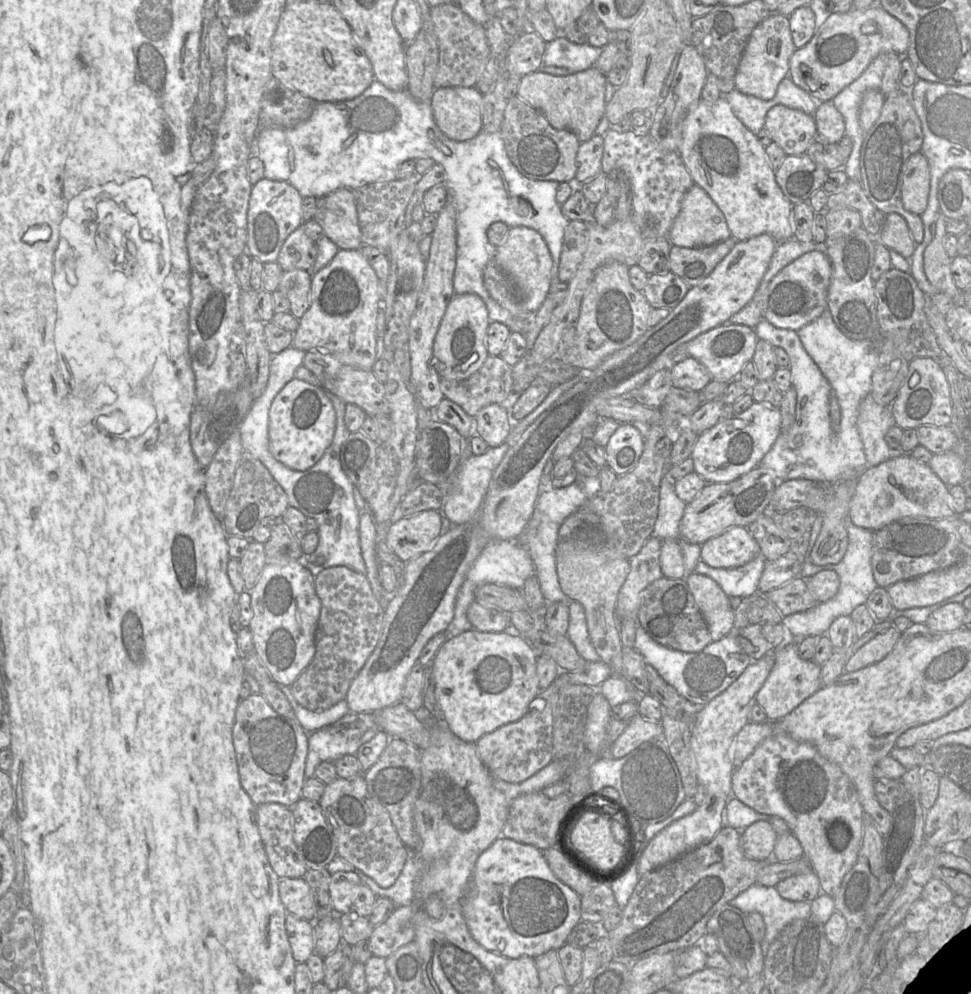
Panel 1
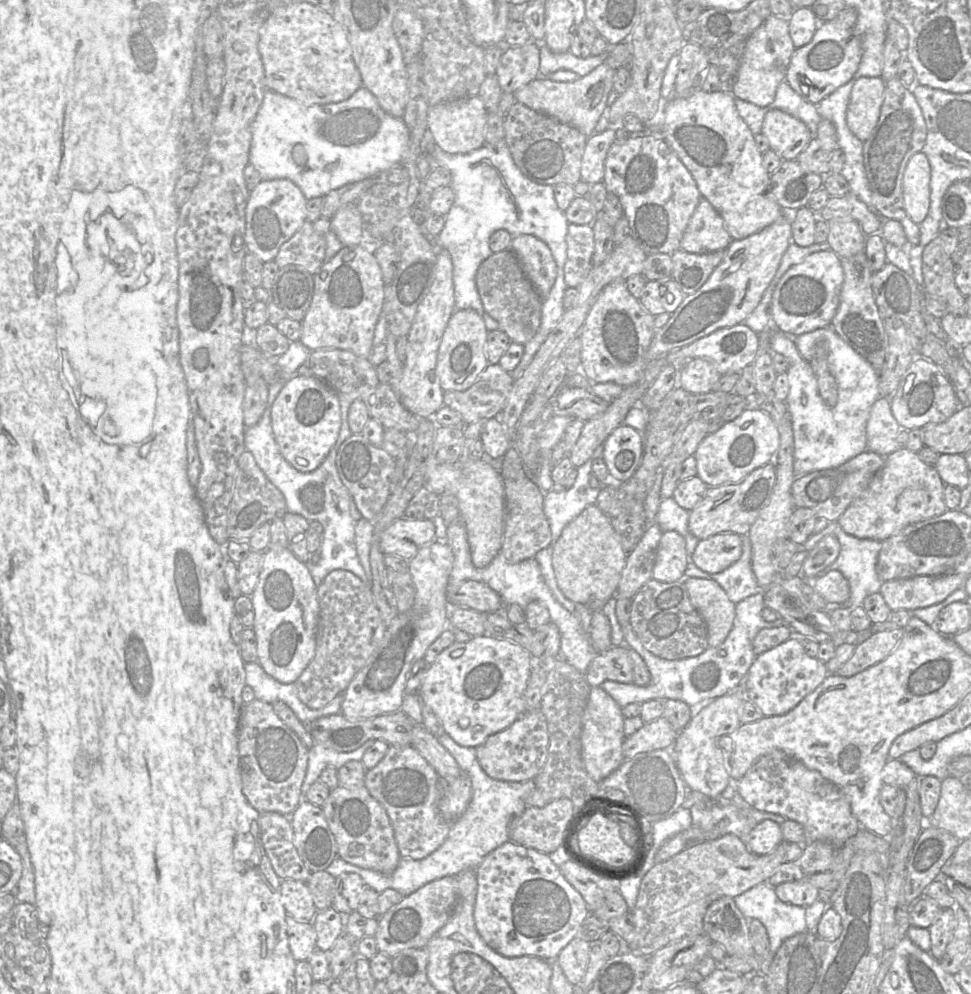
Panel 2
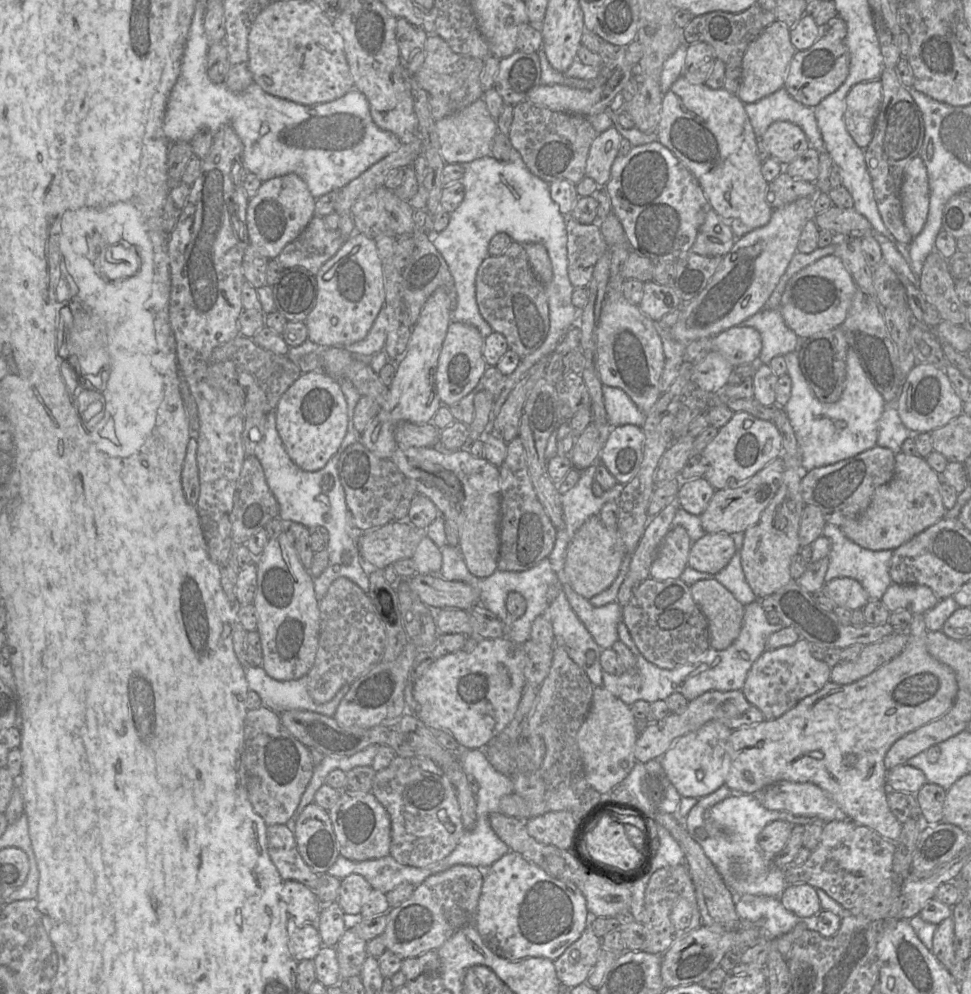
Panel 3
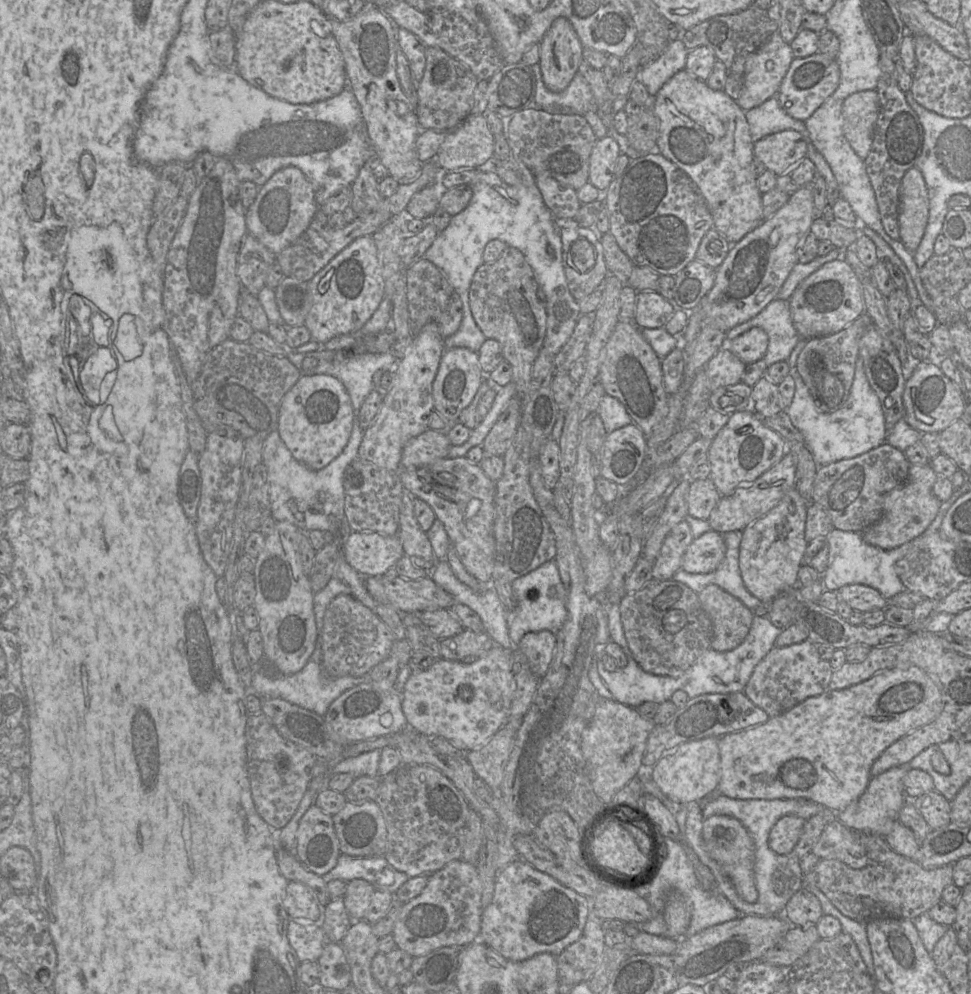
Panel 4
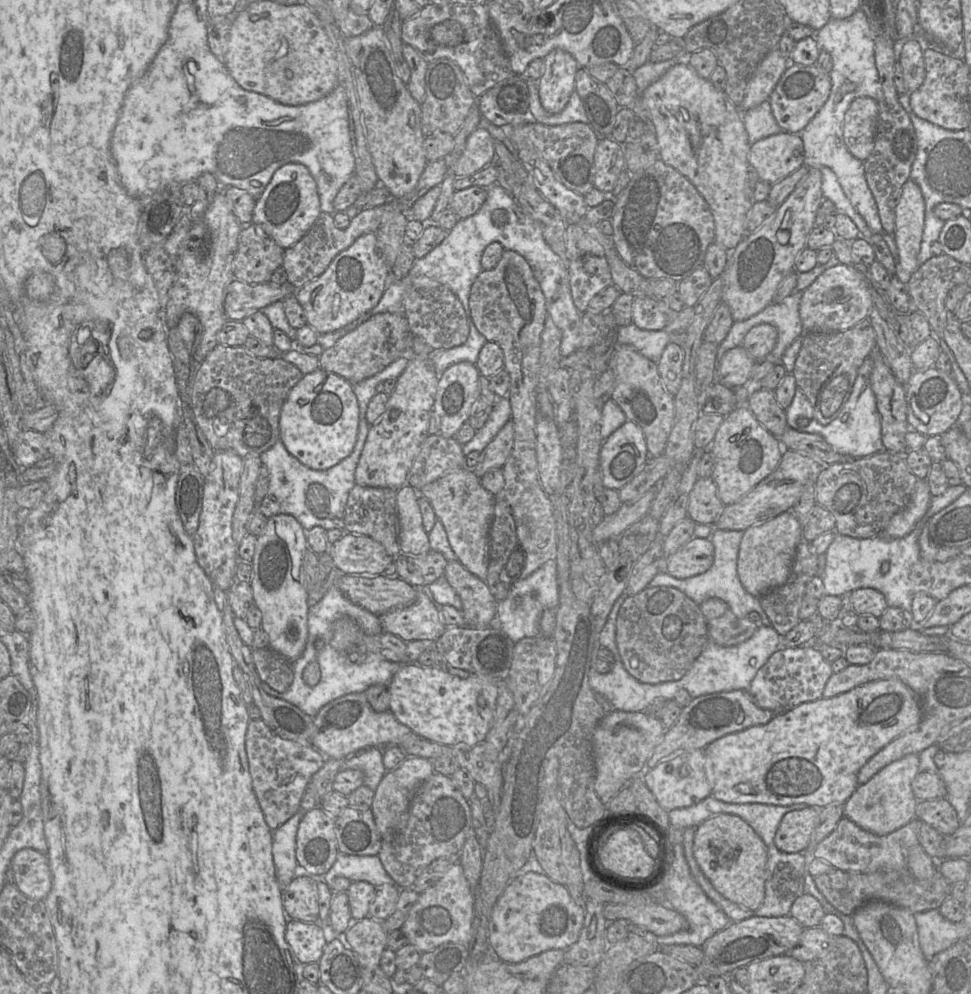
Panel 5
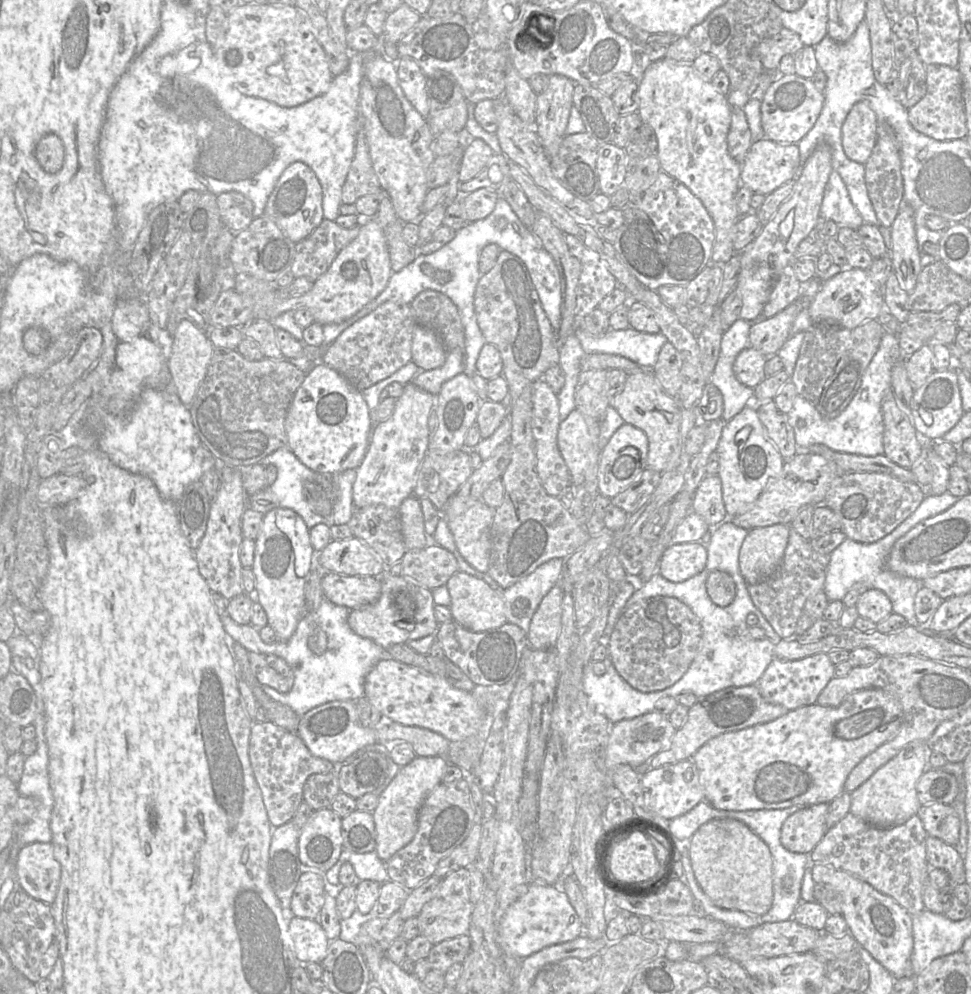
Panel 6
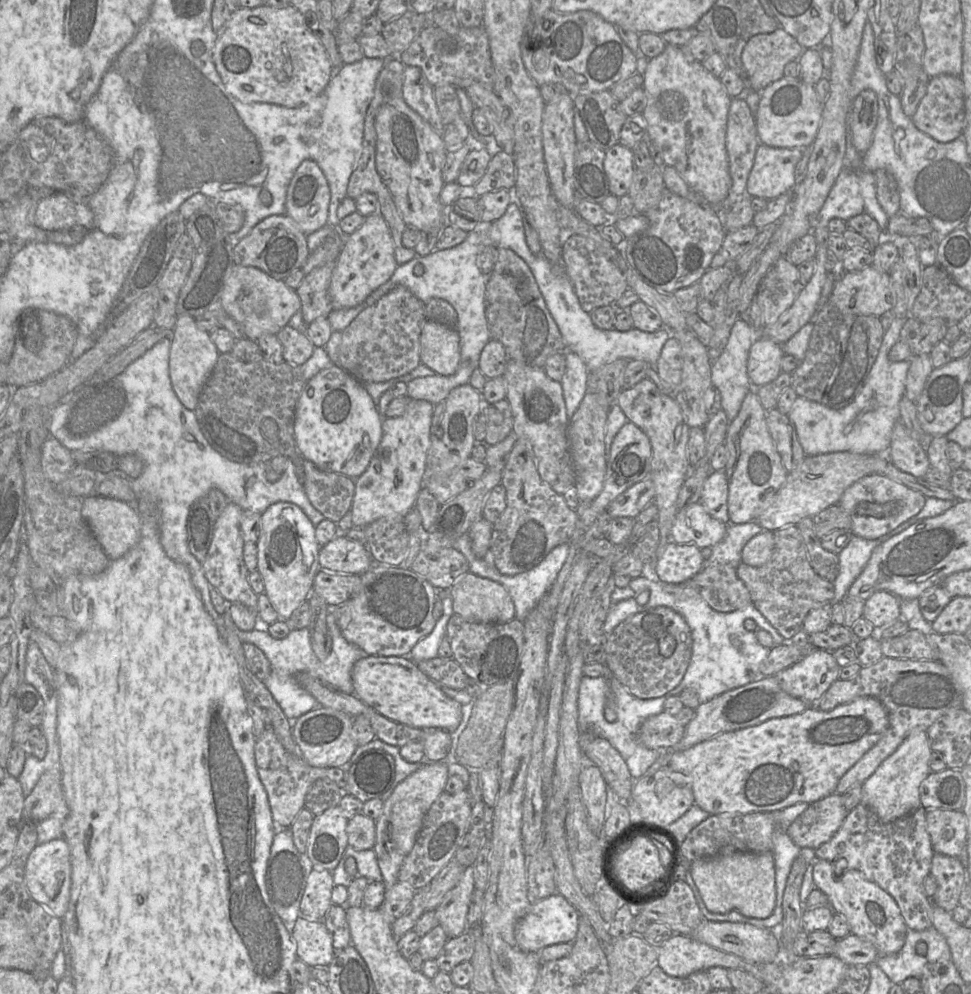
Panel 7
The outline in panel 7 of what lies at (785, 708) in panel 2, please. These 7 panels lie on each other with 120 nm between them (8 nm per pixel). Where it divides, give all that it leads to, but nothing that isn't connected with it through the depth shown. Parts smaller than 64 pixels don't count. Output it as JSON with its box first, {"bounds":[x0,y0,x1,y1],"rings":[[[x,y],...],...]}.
{"bounds":[773,648,840,705],"rings":[[[811,648],[802,660],[773,676],[784,692],[815,705],[839,679],[840,669],[831,652]]]}

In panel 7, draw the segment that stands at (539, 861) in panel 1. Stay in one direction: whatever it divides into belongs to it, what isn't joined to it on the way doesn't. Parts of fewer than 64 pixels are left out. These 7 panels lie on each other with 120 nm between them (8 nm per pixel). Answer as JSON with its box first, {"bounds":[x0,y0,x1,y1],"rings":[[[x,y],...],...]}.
{"bounds":[516,892,580,953],"rings":[[[557,892],[544,899],[533,900],[528,912],[516,924],[516,943],[522,951],[536,953],[550,945],[573,943],[577,936],[580,917],[576,908]]]}

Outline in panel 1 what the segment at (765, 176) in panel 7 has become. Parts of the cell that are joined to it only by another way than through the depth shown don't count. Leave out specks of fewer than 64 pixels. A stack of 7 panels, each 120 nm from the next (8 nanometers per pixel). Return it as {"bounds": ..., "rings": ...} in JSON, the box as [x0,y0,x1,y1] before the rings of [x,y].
{"bounds":[764,104,817,156],"rings":[[[781,104],[768,110],[764,128],[788,156],[805,154],[817,136],[814,116]]]}

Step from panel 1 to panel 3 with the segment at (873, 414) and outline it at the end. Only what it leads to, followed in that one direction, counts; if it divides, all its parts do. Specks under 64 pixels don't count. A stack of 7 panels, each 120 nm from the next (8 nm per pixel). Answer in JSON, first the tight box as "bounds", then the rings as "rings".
{"bounds":[877,404,913,454],"rings":[[[885,404],[878,423],[877,446],[891,449],[895,454],[901,452],[903,442],[913,436],[902,423],[894,405]]]}

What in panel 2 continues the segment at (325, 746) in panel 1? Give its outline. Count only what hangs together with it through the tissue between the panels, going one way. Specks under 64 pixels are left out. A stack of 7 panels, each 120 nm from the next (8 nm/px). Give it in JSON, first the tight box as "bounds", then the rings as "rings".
{"bounds":[299,740,375,803],"rings":[[[375,740],[366,741],[361,747],[352,752],[337,752],[322,745],[314,743],[308,750],[308,766],[306,776],[302,783],[299,803],[305,802],[306,793],[310,786],[319,780],[321,772],[327,767],[334,767],[337,770],[348,761],[361,761],[365,751]]]}

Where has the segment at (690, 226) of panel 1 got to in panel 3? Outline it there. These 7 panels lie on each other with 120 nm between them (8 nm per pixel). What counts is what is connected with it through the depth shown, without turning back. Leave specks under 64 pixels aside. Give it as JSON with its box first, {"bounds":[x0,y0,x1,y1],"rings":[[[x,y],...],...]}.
{"bounds":[690,209,736,257],"rings":[[[710,209],[690,251],[705,257],[724,257],[736,241],[731,228]]]}

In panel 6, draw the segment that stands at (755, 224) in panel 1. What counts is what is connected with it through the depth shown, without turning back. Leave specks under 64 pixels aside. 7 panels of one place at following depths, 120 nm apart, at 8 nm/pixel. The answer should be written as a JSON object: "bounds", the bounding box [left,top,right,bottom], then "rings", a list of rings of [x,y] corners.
{"bounds":[638,58,742,263],"rings":[[[666,58],[652,62],[639,80],[638,113],[657,136],[657,157],[662,171],[684,184],[701,200],[715,226],[711,259],[726,263],[736,253],[734,239],[739,216],[736,194],[741,186],[742,165],[731,157],[727,136],[731,105],[727,96],[701,77],[692,63]]]}

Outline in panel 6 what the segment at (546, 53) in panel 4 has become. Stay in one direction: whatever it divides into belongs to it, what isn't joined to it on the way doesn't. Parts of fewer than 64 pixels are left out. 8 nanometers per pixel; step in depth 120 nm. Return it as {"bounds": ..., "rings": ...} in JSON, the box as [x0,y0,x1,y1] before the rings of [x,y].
{"bounds":[535,74,574,157],"rings":[[[552,74],[546,89],[537,95],[535,127],[548,157],[556,155],[566,135],[574,86],[570,78]]]}

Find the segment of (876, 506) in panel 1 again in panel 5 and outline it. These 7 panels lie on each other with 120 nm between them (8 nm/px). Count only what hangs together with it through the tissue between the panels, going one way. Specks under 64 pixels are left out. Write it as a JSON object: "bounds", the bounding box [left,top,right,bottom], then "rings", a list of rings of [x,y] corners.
{"bounds":[882,479,931,539],"rings":[[[918,479],[907,504],[893,515],[882,535],[897,539],[911,533],[927,512],[931,498],[927,479]]]}

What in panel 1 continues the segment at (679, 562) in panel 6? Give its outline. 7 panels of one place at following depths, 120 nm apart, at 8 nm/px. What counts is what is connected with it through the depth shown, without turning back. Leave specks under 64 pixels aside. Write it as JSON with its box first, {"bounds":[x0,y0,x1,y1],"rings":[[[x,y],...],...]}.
{"bounds":[700,526,760,568],"rings":[[[733,526],[701,545],[700,560],[713,568],[735,568],[760,554],[746,527]]]}

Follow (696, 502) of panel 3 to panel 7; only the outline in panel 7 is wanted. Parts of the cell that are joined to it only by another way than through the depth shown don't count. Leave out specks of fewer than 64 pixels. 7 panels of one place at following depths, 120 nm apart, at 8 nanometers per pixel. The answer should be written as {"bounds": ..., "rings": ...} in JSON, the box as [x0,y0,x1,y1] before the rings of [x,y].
{"bounds":[700,471,730,524],"rings":[[[711,471],[704,482],[700,503],[714,519],[730,524],[728,479],[725,471]]]}

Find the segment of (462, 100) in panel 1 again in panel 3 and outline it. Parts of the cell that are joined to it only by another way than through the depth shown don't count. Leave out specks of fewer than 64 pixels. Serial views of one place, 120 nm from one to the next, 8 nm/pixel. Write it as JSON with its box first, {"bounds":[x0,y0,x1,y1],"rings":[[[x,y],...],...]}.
{"bounds":[435,98,498,164],"rings":[[[482,98],[435,122],[440,154],[446,164],[467,164],[491,154],[492,141],[498,132],[496,121]]]}

